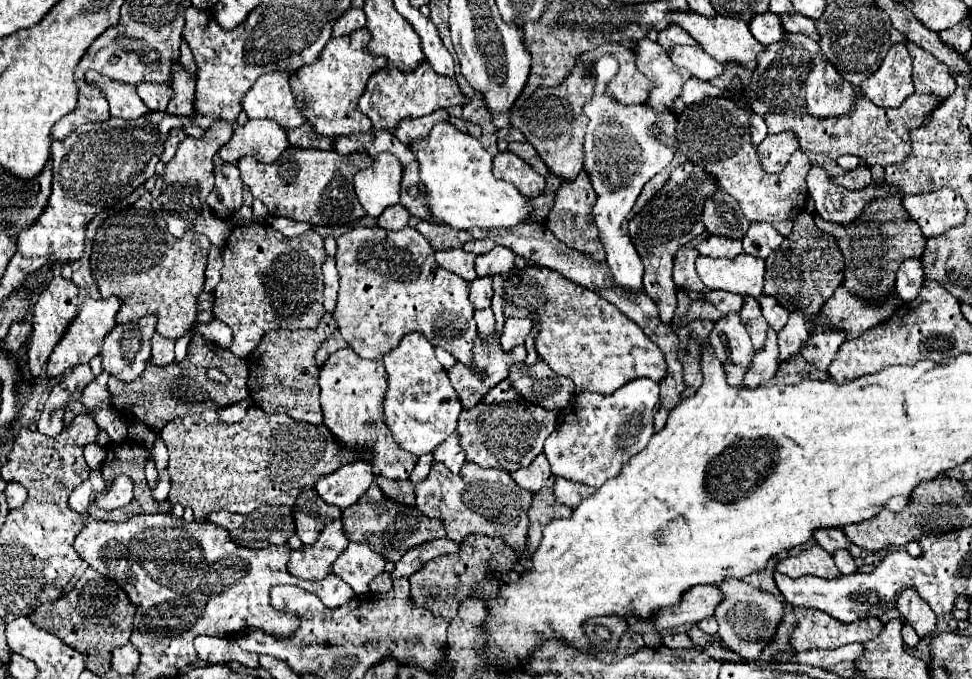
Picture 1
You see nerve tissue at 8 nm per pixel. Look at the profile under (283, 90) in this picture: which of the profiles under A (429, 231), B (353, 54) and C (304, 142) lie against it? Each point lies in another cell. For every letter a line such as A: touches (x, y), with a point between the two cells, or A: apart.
A: apart
B: touches (294, 99)
C: touches (296, 128)

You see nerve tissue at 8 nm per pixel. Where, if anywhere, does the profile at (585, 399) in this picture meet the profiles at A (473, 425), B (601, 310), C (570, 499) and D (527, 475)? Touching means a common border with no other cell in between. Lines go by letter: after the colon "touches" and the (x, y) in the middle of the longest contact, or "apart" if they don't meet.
A: touches (550, 432)
B: touches (619, 387)
C: touches (575, 482)
D: touches (549, 463)

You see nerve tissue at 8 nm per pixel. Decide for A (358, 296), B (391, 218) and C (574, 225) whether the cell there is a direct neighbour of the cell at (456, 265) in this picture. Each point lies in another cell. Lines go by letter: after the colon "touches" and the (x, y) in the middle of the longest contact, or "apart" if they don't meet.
A: touches (448, 270)
B: apart
C: apart

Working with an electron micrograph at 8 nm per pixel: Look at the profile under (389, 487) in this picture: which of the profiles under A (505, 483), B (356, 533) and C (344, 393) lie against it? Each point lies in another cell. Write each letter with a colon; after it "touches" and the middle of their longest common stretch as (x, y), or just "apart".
A: touches (414, 495)
B: touches (392, 500)
C: touches (397, 479)

